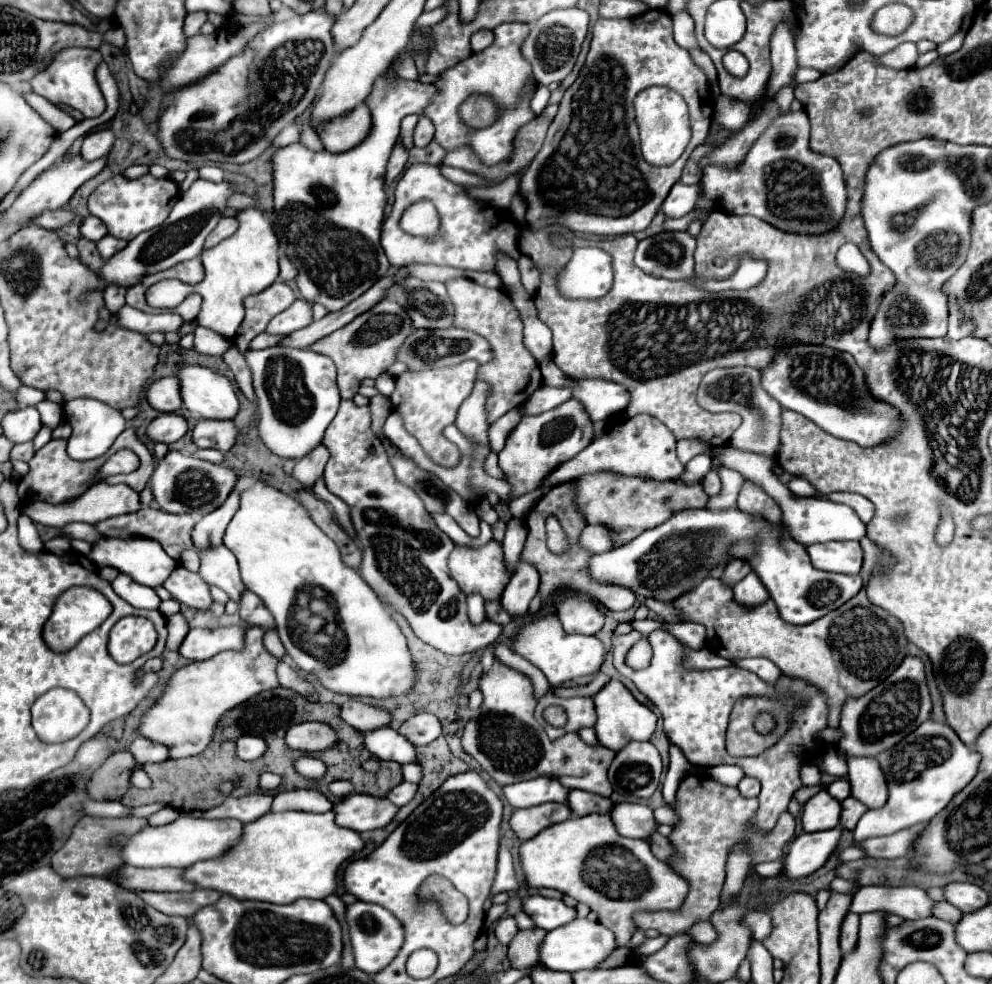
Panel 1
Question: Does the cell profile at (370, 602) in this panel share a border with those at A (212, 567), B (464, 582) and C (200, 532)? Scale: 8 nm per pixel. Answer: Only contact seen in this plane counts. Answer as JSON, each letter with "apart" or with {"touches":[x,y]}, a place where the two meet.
{"A":{"touches":[237,562]},"B":"apart","C":{"touches":[232,515]}}

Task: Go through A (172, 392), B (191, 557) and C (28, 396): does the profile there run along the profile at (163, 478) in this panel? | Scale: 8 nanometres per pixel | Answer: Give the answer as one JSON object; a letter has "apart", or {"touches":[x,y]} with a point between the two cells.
{"A":"apart","B":"apart","C":"apart"}

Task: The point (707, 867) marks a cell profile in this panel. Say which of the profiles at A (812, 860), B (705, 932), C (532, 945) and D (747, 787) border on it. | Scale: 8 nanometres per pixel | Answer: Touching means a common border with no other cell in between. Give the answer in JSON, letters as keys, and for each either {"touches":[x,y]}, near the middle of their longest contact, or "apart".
{"A":{"touches":[786,847]},"B":{"touches":[694,922]},"C":"apart","D":{"touches":[745,795]}}

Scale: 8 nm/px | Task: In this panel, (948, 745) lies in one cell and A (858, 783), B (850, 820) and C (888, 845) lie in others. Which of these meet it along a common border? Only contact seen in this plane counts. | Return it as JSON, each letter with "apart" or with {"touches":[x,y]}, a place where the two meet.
{"A":{"touches":[886,784]},"B":{"touches":[859,818]},"C":{"touches":[888,834]}}

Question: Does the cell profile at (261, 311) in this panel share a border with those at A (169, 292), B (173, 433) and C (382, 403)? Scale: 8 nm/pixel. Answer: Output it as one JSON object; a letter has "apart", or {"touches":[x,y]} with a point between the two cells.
{"A":{"touches":[244,307]},"B":"apart","C":"apart"}

